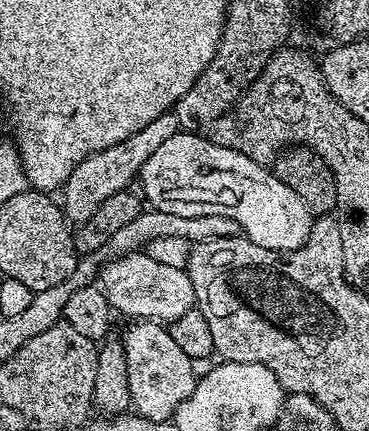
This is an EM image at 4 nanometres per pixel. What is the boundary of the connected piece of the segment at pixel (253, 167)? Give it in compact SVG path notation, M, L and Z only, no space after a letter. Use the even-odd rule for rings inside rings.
M179 132L175 136L171 136L171 140L163 140L163 144L159 144L159 148L155 148L155 152L151 152L151 156L147 156L147 160L141 166L139 175L139 183L141 182L142 190L140 190L140 193L143 195L144 201L154 210L171 212L175 216L231 216L231 220L235 220L241 226L244 237L250 238L259 248L288 252L290 250L298 250L304 245L309 239L309 233L315 221L315 216L309 211L307 204L303 204L303 200L299 200L299 196L295 196L295 192L291 192L291 188L287 188L287 184L283 184L283 180L279 180L272 169L263 167L255 160L243 156L243 152L235 152L231 148L223 148L223 144L215 144L212 137L205 135L204 138L203 135L204 133L201 132Z

